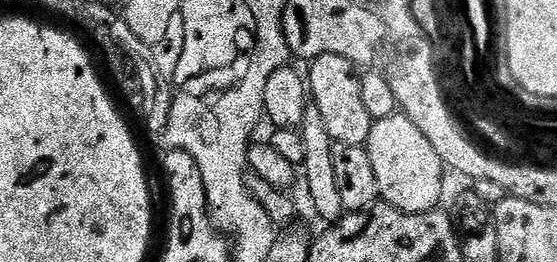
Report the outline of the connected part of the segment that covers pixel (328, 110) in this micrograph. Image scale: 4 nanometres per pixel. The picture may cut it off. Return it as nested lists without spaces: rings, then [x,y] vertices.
[[[326,53],[313,59],[309,67],[312,68],[306,71],[306,86],[310,92],[310,99],[318,113],[322,113],[333,143],[365,146],[374,121],[370,117],[370,112],[366,110],[366,104],[362,102],[358,68],[346,57],[338,57],[338,53]]]

